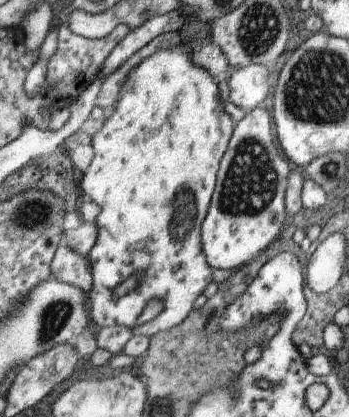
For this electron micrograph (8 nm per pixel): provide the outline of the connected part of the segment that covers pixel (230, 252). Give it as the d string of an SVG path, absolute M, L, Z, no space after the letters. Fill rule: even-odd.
M262 103L246 111L238 122L234 122L230 137L227 151L219 163L217 181L207 215L201 222L200 244L202 254L210 267L232 270L250 262L263 252L269 243L283 235L281 225L286 216L284 191L290 171L283 155L279 155L279 147L273 145L271 117Z

